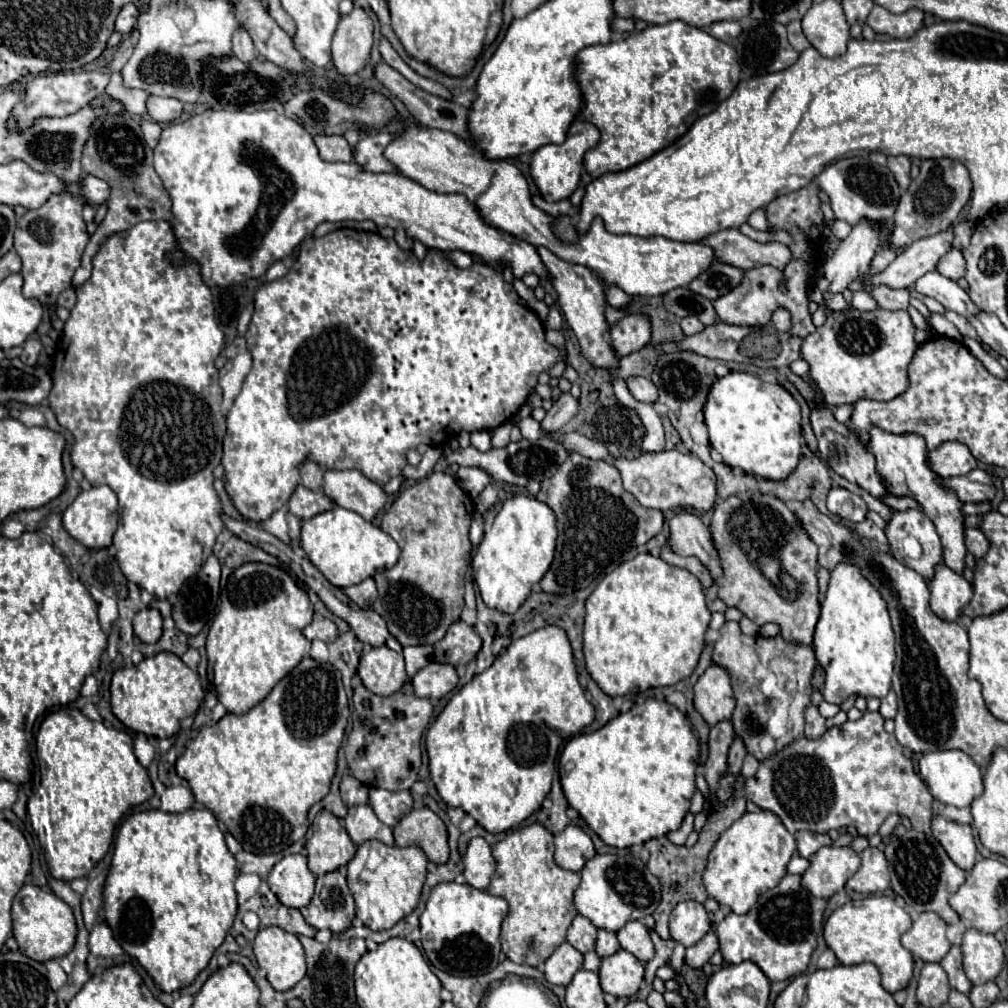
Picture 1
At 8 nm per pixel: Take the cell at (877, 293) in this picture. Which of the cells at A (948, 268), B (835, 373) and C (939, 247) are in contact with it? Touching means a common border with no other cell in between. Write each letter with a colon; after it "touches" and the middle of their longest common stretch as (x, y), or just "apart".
A: apart
B: touches (891, 310)
C: touches (888, 286)

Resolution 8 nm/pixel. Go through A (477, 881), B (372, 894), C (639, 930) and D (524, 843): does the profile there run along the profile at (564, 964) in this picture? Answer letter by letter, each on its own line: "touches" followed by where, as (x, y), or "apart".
A: apart
B: apart
C: apart
D: touches (553, 952)

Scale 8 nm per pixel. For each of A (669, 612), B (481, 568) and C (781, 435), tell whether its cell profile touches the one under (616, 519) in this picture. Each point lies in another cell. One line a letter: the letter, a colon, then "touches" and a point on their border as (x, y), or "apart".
A: touches (613, 567)
B: touches (556, 537)
C: apart

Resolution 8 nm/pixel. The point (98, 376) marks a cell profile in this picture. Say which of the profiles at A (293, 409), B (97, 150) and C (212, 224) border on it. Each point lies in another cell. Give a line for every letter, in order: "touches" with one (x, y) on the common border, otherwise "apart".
A: touches (222, 439)
B: touches (115, 234)
C: touches (199, 273)

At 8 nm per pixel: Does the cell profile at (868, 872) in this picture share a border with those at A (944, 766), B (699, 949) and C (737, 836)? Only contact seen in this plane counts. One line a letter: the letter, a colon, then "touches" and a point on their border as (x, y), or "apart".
A: apart
B: apart
C: apart

